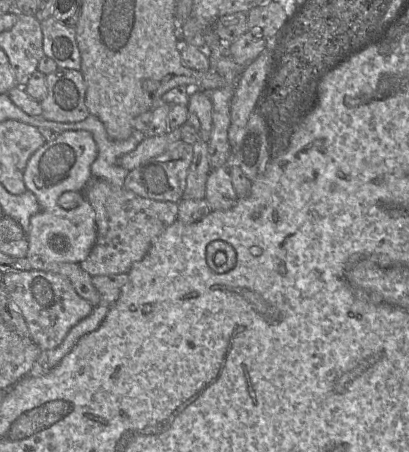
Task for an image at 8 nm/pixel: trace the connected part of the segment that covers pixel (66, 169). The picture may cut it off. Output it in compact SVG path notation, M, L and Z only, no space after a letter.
M66 130L57 135L52 141L46 141L28 160L23 173L23 181L27 190L31 191L37 198L40 211L30 219L27 238L29 248L25 257L37 256L44 261L51 262L74 262L84 261L90 254L96 242L97 227L95 223L95 212L85 195L82 202L73 209L64 209L59 205L59 197L68 191L83 192L91 183L91 165L97 157L97 145L92 135L85 130Z

